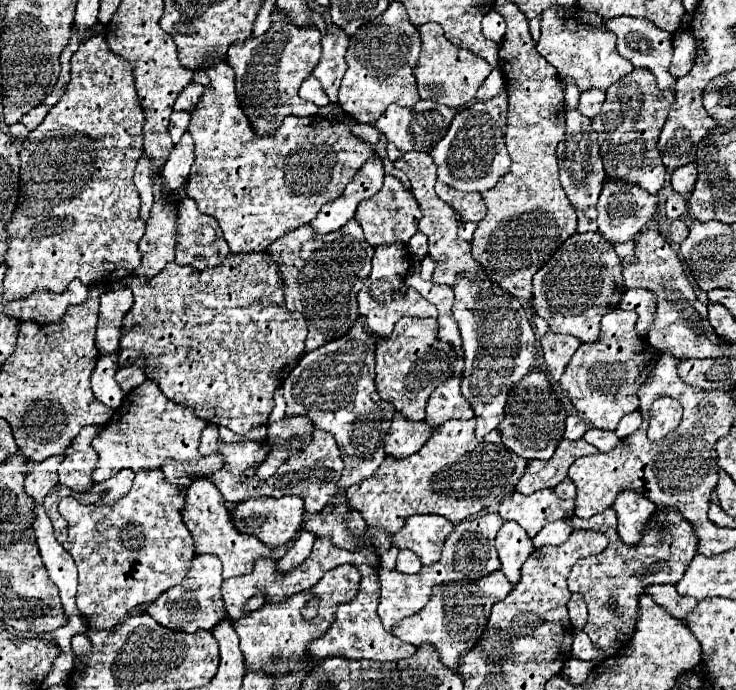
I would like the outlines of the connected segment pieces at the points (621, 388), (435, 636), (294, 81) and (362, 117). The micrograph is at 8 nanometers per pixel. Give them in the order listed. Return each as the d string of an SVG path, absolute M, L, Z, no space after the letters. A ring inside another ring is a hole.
M610 310L602 318L600 336L596 342L584 342L570 364L566 366L560 386L570 398L574 408L600 430L616 430L620 418L638 408L636 390L648 378L660 354L652 350L646 340L640 340L634 332L636 312L630 310Z
M496 570L496 574L488 574L480 580L474 580L472 586L466 586L466 584L460 586L460 582L440 584L440 586L436 586L436 590L432 590L428 604L418 614L404 618L394 628L394 636L398 636L402 642L408 642L414 646L432 644L436 648L442 664L454 670L458 666L458 656L462 652L468 652L480 638L480 634L490 618L492 604L506 598L506 594L510 590L512 590L512 584L508 582L508 578L504 578L502 570Z
M274 8L272 12L272 28L256 38L246 38L244 42L234 42L228 50L228 58L226 62L232 66L232 70L236 72L236 94L240 100L240 106L244 108L244 114L248 114L252 126L256 128L258 134L268 134L272 130L278 128L278 124L294 114L294 116L314 116L318 112L318 108L312 102L306 102L298 96L298 88L302 84L302 80L312 74L314 66L320 60L320 30L316 26L296 26L288 14L284 14L284 10Z
M392 2L384 14L358 28L356 34L350 38L350 48L346 52L348 70L342 78L338 94L340 108L356 122L374 124L392 102L406 108L414 106L420 100L414 78L418 54L420 54L418 28L410 24L404 6Z

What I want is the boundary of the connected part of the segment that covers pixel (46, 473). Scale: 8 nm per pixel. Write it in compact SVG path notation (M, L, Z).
M64 454L50 456L44 462L36 464L32 468L32 472L26 476L24 488L36 500L36 504L42 504L44 496L48 494L48 490L58 484L58 466L60 466L60 460L64 460Z

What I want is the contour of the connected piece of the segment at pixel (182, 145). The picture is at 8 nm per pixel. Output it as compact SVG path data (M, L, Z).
M184 134L182 140L170 152L168 162L164 164L162 172L164 172L164 180L168 182L166 188L178 190L186 182L192 162L194 162L194 142L190 134Z

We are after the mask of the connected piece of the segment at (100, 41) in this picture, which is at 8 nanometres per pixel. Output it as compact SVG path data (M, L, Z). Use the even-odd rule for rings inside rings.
M96 34L92 38L88 38L86 42L80 44L78 52L72 56L70 60L72 64L72 74L70 74L70 82L62 94L62 98L58 100L58 104L54 104L48 112L48 116L44 118L44 122L32 130L28 134L28 138L24 140L22 144L22 150L20 150L20 194L18 194L18 204L16 204L16 210L12 214L12 220L6 224L6 232L10 234L8 238L8 254L6 254L6 278L4 278L4 294L2 294L2 300L4 304L12 302L12 300L22 300L22 298L28 298L32 296L36 290L44 288L48 292L64 292L68 288L68 284L76 278L80 280L82 284L90 286L90 284L114 284L114 282L120 282L124 280L126 276L134 274L136 266L140 264L140 252L138 252L138 240L142 238L144 234L144 222L138 222L138 212L140 212L140 198L138 198L138 190L132 182L134 178L134 168L136 168L136 162L138 158L142 156L142 126L144 126L144 110L140 106L140 100L138 100L138 94L136 94L136 88L134 88L134 70L132 66L112 54L106 46L106 40L102 34Z

